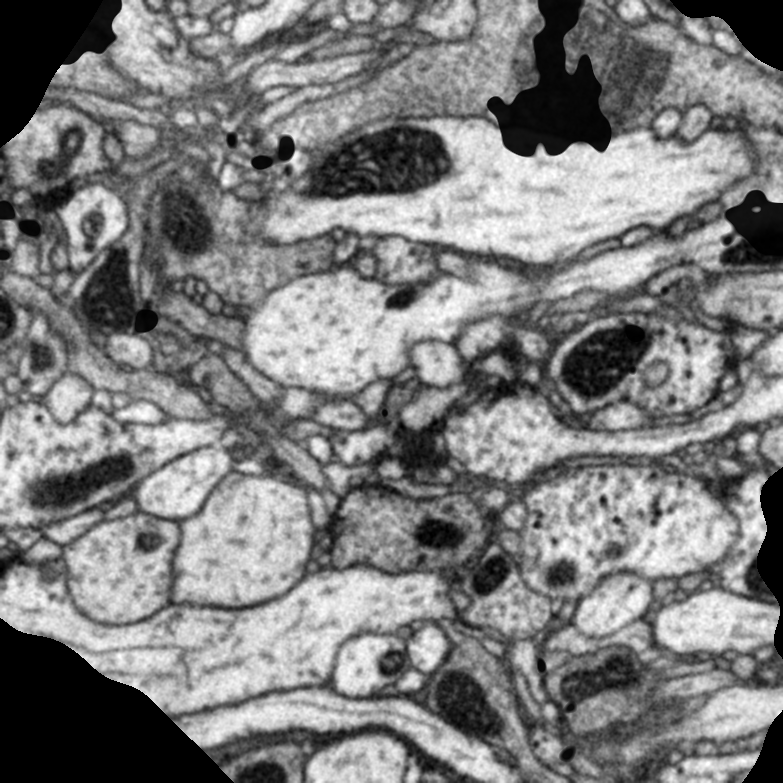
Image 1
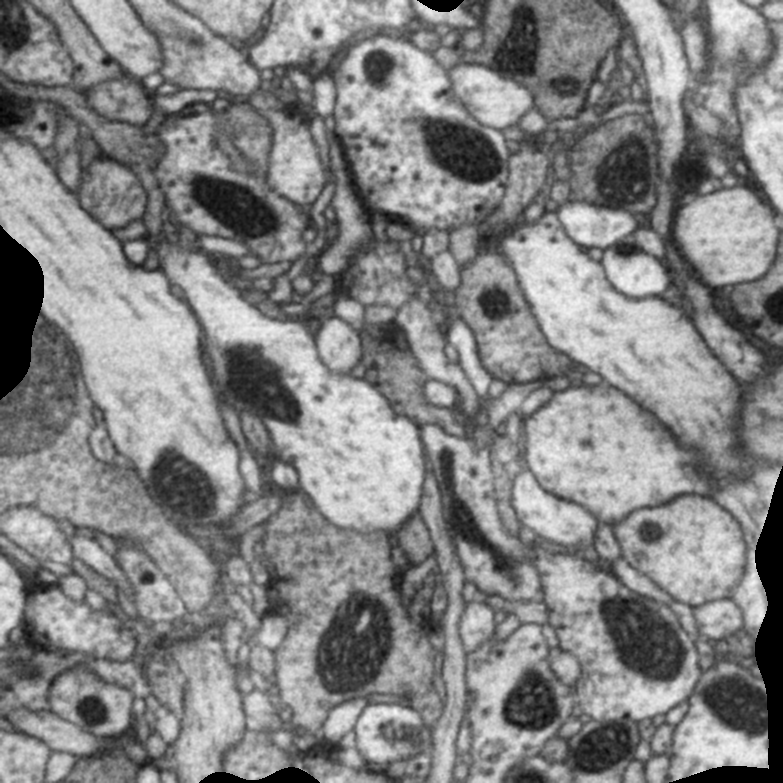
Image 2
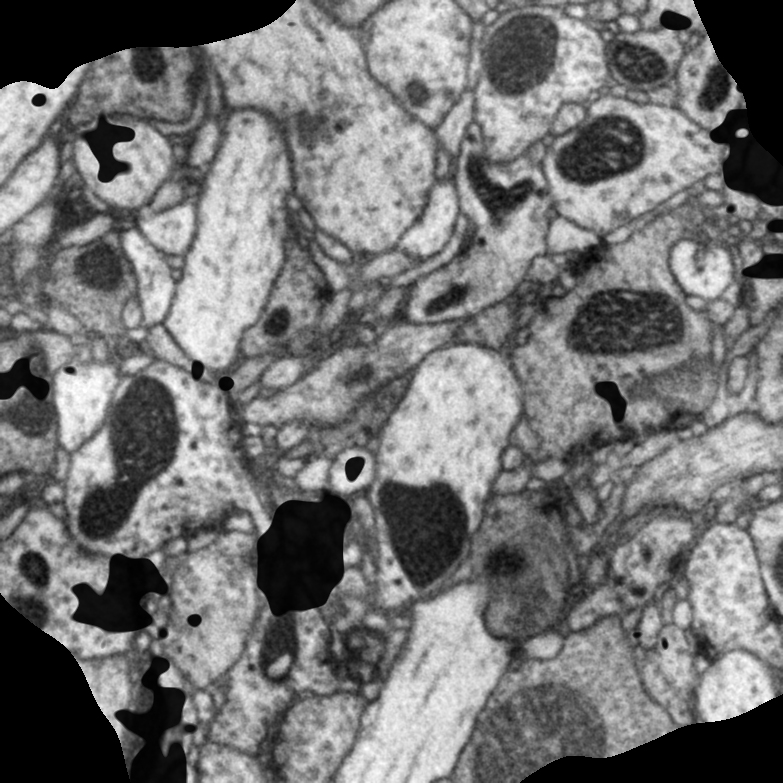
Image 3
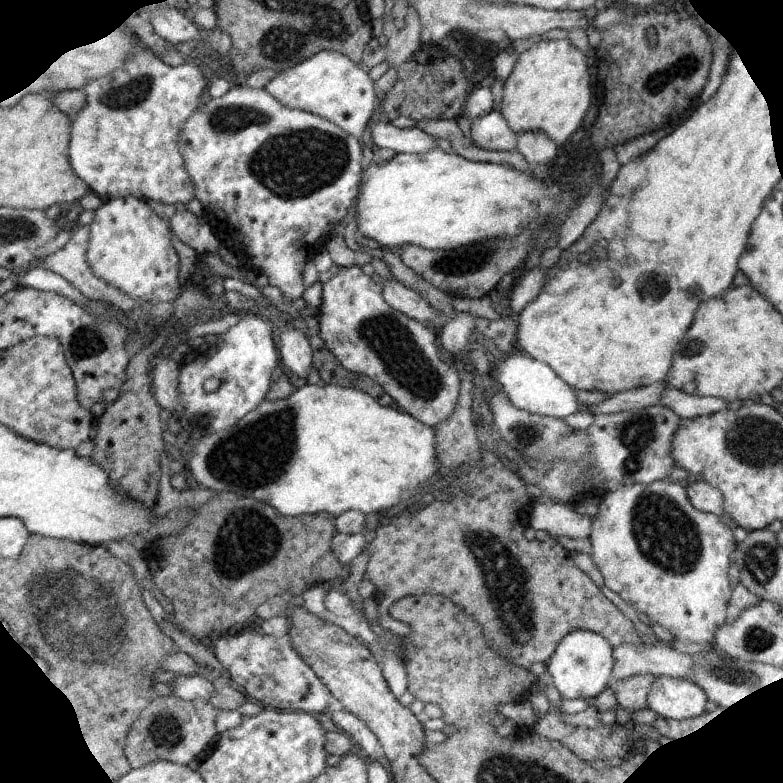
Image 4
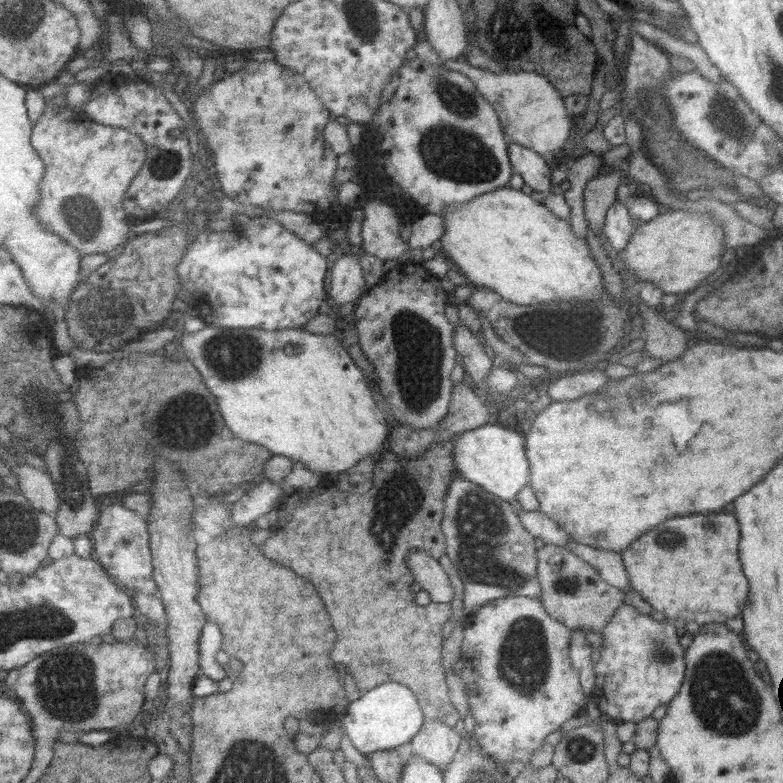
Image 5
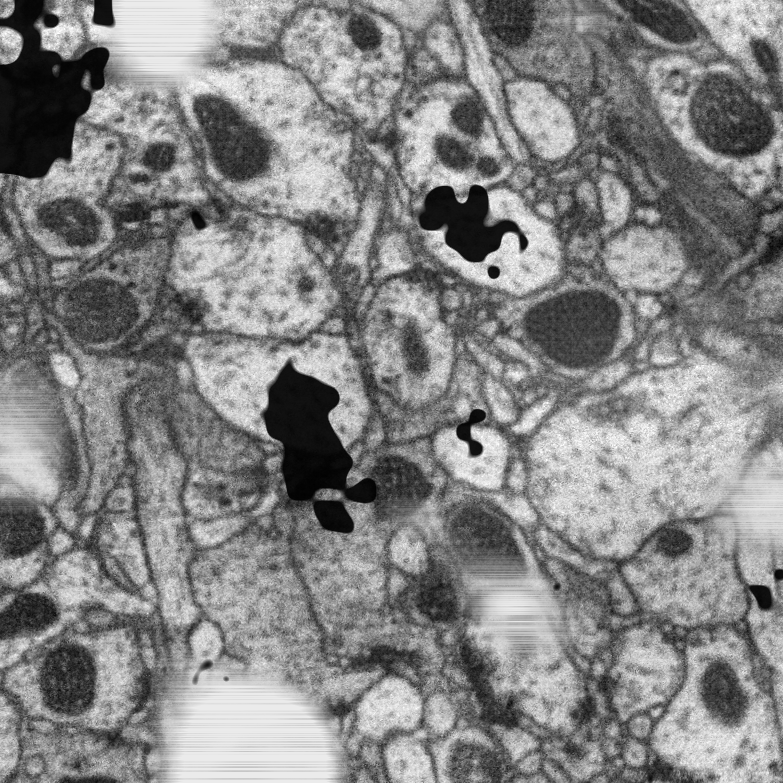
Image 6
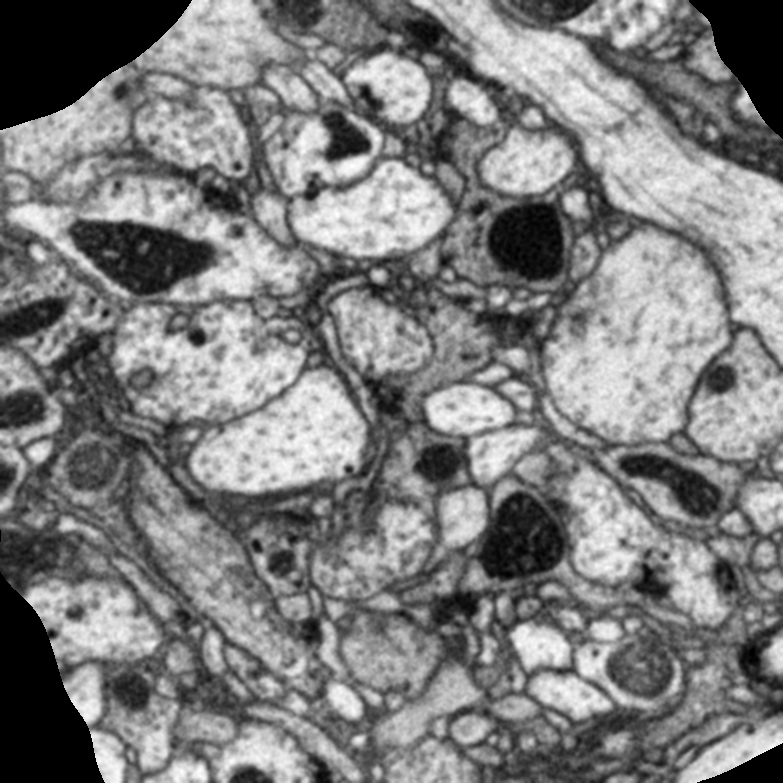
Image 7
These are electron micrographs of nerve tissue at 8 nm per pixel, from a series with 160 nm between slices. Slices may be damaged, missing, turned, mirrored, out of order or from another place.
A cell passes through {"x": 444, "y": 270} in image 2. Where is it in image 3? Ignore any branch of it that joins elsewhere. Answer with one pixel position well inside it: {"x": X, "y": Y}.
{"x": 285, "y": 371}

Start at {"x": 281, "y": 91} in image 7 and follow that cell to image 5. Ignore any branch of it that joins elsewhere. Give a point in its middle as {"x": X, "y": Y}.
{"x": 445, "y": 30}

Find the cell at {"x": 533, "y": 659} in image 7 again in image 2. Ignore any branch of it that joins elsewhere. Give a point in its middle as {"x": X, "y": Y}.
{"x": 370, "y": 739}

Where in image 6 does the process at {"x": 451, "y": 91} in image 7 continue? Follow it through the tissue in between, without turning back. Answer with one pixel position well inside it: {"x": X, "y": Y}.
{"x": 615, "y": 198}

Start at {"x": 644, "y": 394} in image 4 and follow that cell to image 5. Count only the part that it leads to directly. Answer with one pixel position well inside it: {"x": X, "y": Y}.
{"x": 539, "y": 526}

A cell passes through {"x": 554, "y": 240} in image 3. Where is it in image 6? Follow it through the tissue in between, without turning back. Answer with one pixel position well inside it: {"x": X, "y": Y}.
{"x": 407, "y": 553}

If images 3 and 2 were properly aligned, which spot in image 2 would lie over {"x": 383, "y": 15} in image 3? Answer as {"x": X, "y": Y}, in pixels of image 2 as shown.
{"x": 740, "y": 534}

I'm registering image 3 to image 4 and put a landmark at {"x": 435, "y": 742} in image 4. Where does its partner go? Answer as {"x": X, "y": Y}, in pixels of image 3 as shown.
{"x": 743, "y": 428}

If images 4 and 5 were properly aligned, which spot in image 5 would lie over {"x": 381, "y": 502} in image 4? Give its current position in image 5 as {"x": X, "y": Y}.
{"x": 318, "y": 474}

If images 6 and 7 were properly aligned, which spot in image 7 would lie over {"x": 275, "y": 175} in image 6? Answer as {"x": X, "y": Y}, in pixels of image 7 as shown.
{"x": 182, "y": 262}

